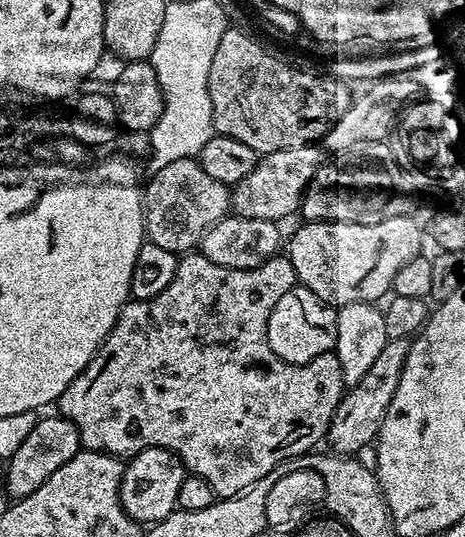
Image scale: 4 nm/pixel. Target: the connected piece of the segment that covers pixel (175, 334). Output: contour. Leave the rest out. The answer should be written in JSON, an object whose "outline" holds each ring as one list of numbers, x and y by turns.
{"outline":[[189,252,178,257,175,276,171,276,171,284,167,284,167,288,163,288,159,296,147,300,130,300,125,303,125,307,121,309,121,315,115,320,111,332,103,340,103,344,95,352,87,368,83,368,83,372,79,372,79,376,75,376,75,380,71,380,69,387,61,393,60,417,71,420,71,424,75,424,84,449,98,450,104,454,132,456,140,450,158,446,179,456,188,473,203,476,203,480,211,484,218,499,234,498,236,494,242,494,244,490,263,480,263,476,267,476,267,472,274,470,279,463,286,462,289,458,297,458,300,454,310,453,316,447,313,445,320,438,322,441,328,435,331,416,337,405,341,403,341,395,347,389,336,353,315,356,315,360,307,364,292,366,279,360,279,356,271,352,267,344,267,320,271,316,271,308,275,308,283,292,287,292,295,285,298,285,297,273,285,256,268,258,266,262,250,270,236,270,223,268,223,264,211,264,211,260,204,258,200,252]]}

